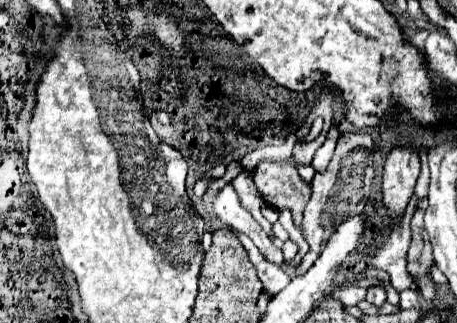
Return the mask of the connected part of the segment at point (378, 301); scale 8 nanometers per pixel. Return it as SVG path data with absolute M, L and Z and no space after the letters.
M375 285L375 287L369 287L367 289L367 301L373 303L373 305L383 305L383 301L387 299L387 293L381 285Z

